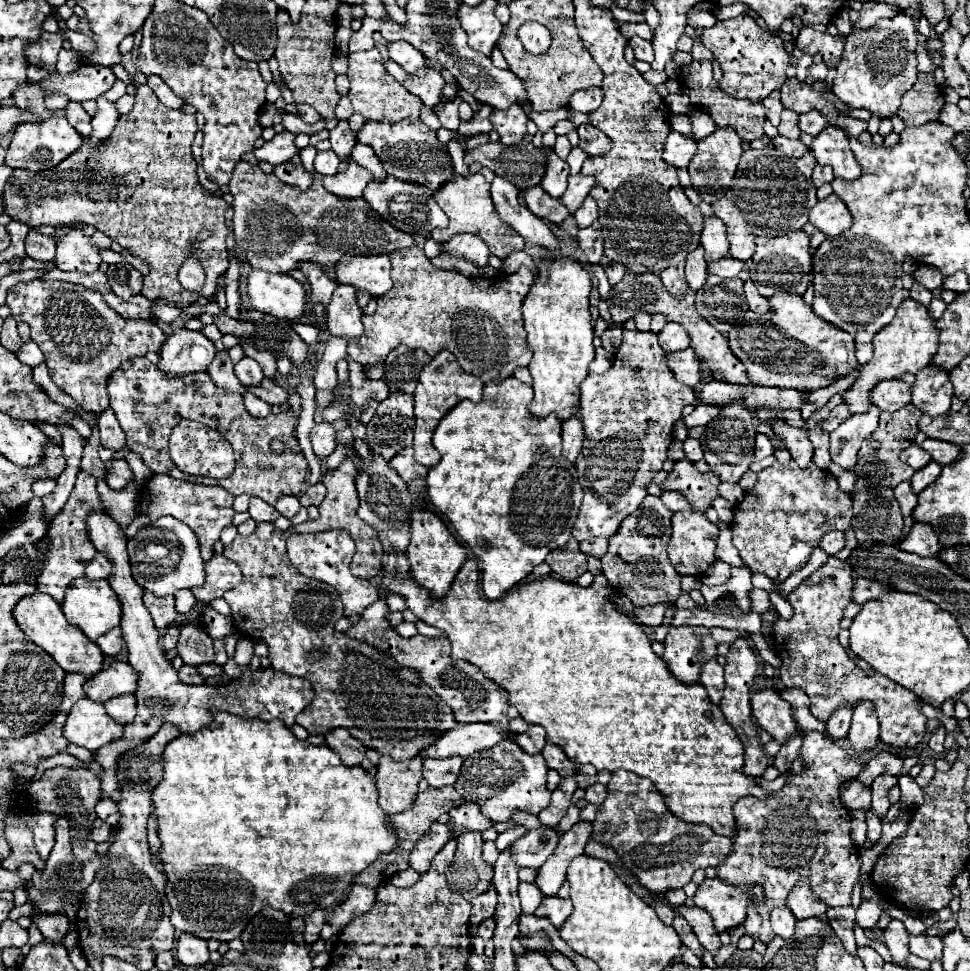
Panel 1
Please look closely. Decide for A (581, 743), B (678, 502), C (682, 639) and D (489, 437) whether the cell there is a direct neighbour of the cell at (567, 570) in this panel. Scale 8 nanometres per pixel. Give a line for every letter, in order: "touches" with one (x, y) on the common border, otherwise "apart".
A: touches (564, 579)
B: apart
C: apart
D: touches (556, 549)

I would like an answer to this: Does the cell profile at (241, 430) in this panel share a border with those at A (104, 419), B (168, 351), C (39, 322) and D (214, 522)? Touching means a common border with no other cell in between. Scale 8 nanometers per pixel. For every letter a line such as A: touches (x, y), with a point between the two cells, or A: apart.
A: touches (119, 424)
B: touches (177, 375)
C: touches (114, 371)
D: touches (217, 485)

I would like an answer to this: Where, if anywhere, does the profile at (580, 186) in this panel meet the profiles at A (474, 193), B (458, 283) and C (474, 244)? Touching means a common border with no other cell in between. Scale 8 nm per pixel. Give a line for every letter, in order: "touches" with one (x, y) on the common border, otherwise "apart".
A: apart
B: apart
C: apart

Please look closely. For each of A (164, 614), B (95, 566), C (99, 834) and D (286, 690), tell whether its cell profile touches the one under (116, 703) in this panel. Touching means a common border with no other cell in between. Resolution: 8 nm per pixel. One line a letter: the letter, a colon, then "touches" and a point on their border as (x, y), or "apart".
A: apart
B: apart
C: apart
D: touches (136, 711)

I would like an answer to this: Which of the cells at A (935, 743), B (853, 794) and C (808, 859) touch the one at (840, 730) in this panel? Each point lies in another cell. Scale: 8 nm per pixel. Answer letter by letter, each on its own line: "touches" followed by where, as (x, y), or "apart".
A: apart
B: apart
C: touches (828, 737)

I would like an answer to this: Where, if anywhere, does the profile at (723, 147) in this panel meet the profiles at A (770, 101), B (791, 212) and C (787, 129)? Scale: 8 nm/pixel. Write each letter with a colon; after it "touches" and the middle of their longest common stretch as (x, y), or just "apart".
A: apart
B: touches (731, 180)
C: apart

